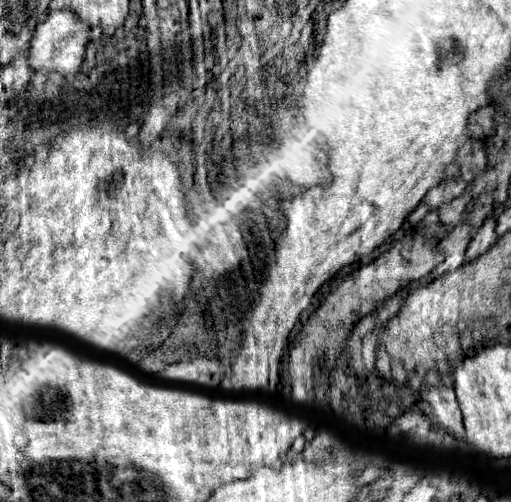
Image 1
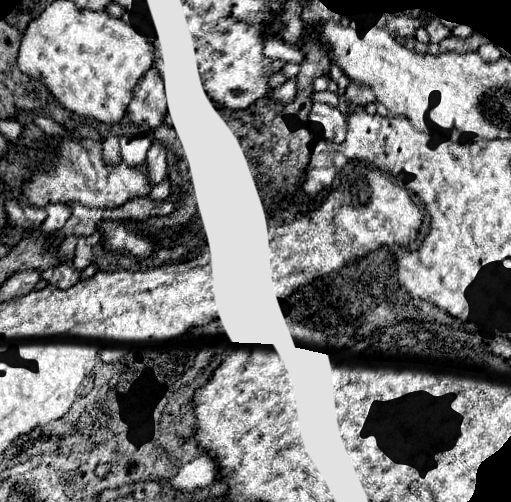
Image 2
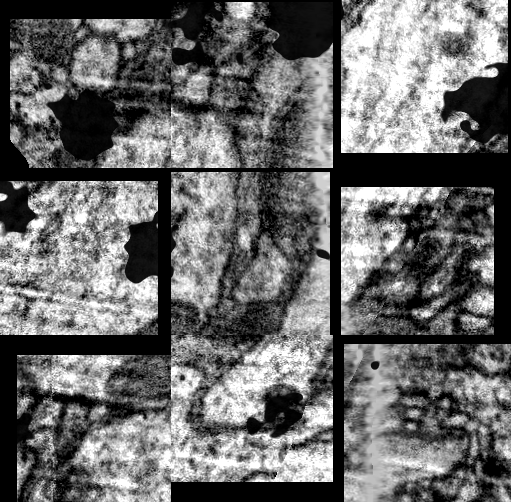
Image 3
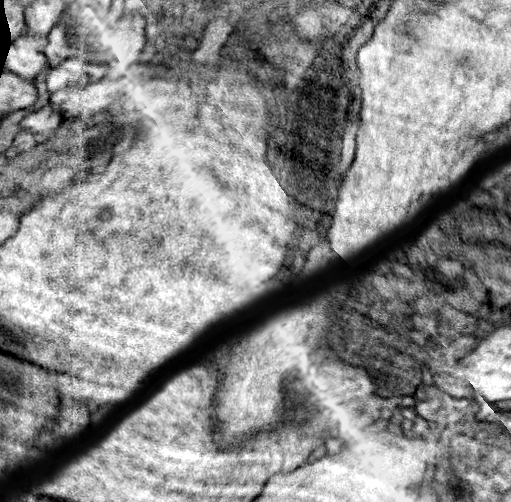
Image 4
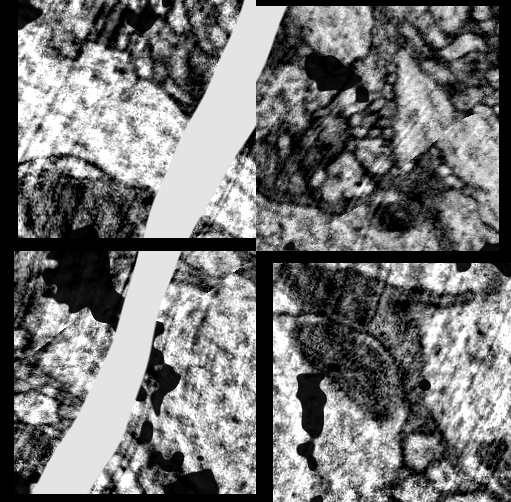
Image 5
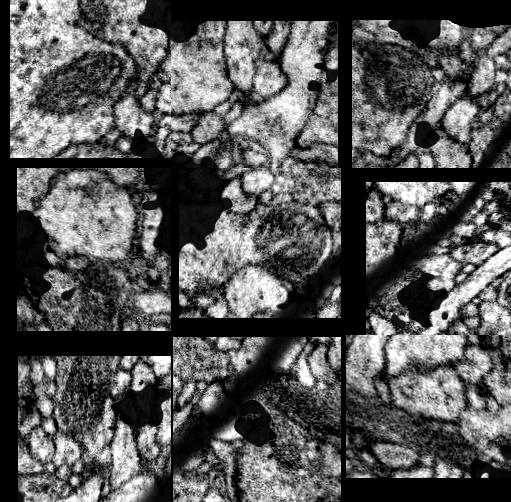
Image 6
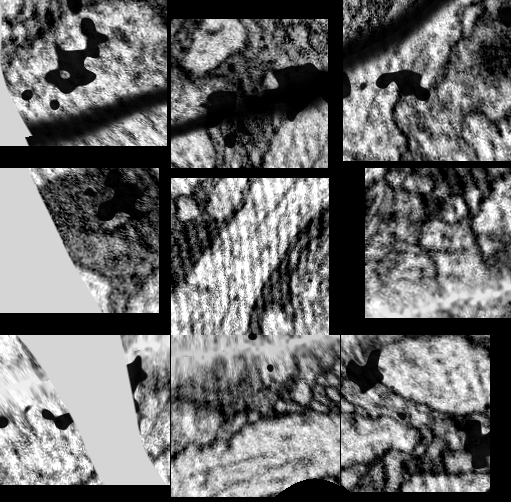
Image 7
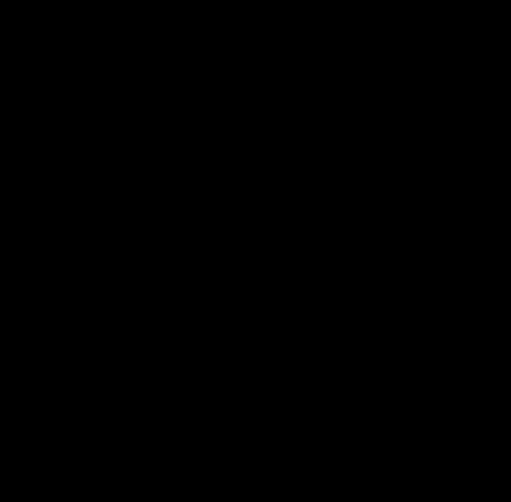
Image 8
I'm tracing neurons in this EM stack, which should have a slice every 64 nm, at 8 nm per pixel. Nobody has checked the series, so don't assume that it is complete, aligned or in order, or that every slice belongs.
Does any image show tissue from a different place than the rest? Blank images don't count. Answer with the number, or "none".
6

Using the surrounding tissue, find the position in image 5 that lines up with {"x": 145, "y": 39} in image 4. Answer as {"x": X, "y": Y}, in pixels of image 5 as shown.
{"x": 34, "y": 392}

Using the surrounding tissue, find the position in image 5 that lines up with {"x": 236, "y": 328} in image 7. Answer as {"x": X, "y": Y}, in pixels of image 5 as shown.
{"x": 301, "y": 215}

